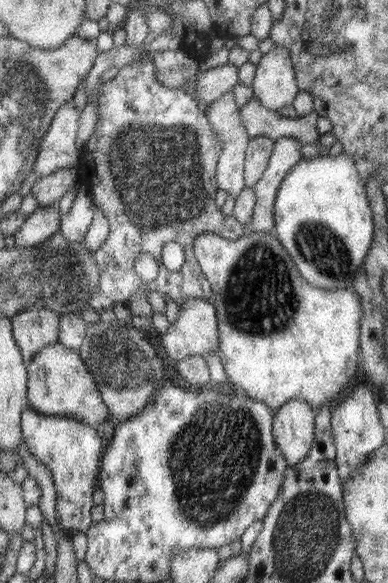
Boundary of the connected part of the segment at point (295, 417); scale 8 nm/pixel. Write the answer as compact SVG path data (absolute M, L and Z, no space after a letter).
M291 400L275 411L276 445L289 466L304 460L316 443L316 415L320 410L308 401Z

